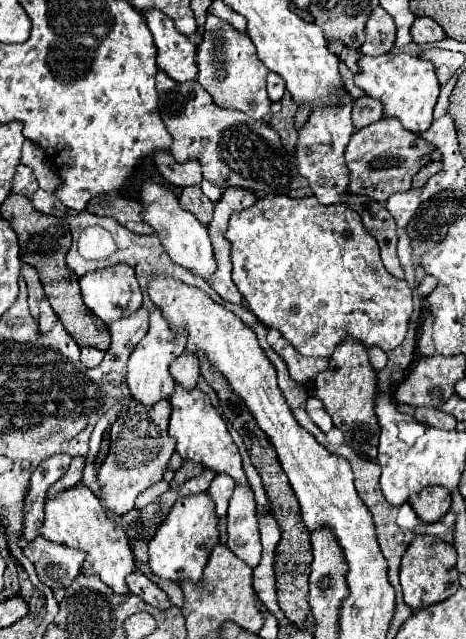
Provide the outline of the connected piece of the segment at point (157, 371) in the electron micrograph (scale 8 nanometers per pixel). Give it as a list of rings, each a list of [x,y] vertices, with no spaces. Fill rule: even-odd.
[[[156,309],[150,315],[150,329],[146,333],[146,337],[134,347],[130,359],[128,359],[128,387],[132,397],[138,403],[144,405],[154,405],[160,399],[166,399],[174,393],[174,379],[168,371],[168,365],[174,361],[174,357],[178,357],[182,351],[186,349],[186,335],[184,333],[174,333],[172,327],[168,327],[168,321],[164,319],[164,315],[160,313],[160,309]]]

